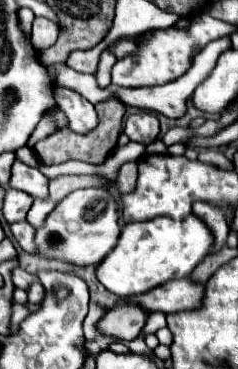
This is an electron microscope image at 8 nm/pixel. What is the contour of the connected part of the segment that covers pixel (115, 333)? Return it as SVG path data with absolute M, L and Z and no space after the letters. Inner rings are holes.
M117 305L109 309L99 321L97 329L101 335L119 339L119 341L131 341L141 333L141 327L145 323L147 313L135 305Z

